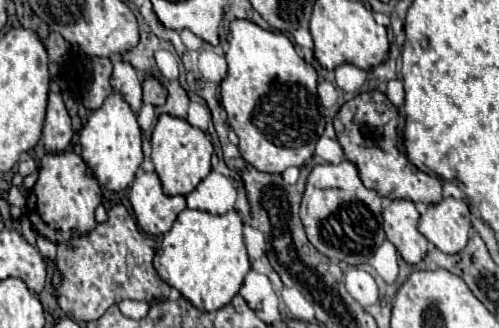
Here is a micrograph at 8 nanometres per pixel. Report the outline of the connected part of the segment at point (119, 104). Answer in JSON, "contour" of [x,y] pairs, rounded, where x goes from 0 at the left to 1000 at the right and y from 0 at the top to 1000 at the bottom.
{"contour":[[[226,280],[206,311],[202,329],[182,335],[182,348],[158,409],[158,433],[166,445],[162,476],[182,506],[182,518],[194,537],[194,549],[202,555],[202,567],[210,567],[218,579],[246,579],[267,555],[267,543],[287,494],[287,457],[283,457],[287,421],[283,421],[283,390],[275,372],[275,348],[263,335],[263,323],[255,317],[255,305],[242,280]]]}

